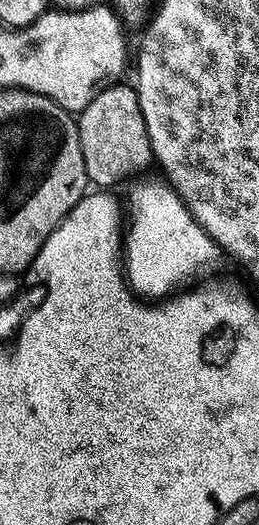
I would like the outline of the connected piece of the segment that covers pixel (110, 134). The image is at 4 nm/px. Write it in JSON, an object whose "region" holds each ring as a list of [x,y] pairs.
{"region":[[[132,84],[112,85],[102,88],[76,118],[79,147],[83,147],[83,163],[93,183],[97,183],[100,177],[105,181],[117,181],[120,177],[132,178],[145,171],[140,169],[147,168],[153,161],[151,139],[147,135],[136,88]]]}

